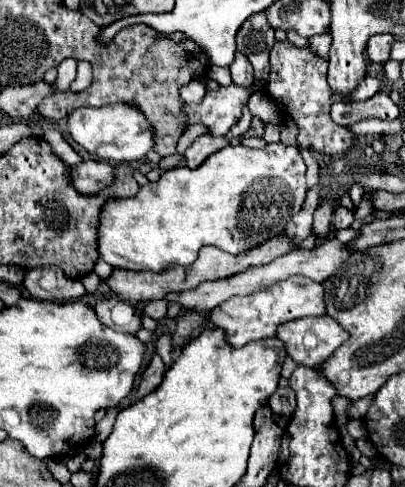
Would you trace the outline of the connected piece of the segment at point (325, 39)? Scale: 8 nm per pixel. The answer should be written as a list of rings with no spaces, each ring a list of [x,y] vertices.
[[[325,32],[325,34],[321,34],[321,36],[313,36],[313,38],[309,40],[309,46],[313,48],[313,52],[315,52],[317,56],[327,58],[327,52],[329,52],[329,48],[331,48],[331,34]]]

